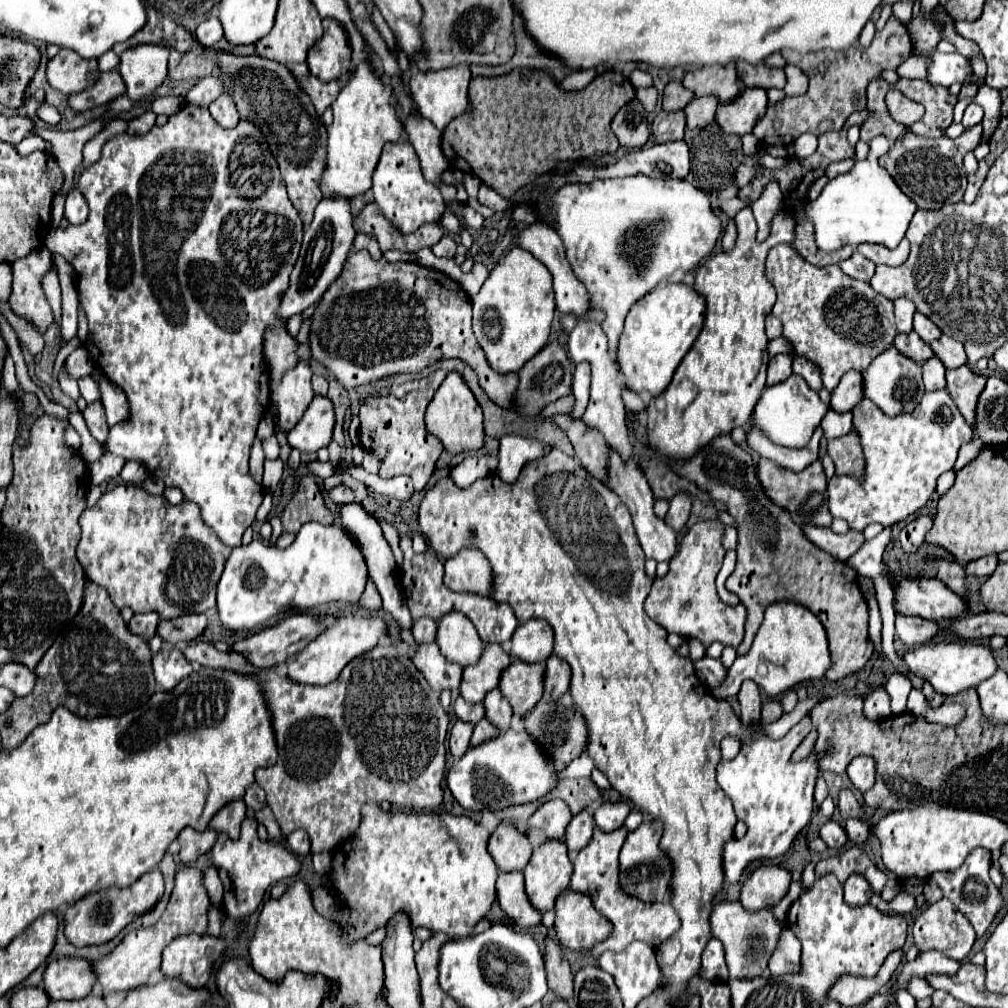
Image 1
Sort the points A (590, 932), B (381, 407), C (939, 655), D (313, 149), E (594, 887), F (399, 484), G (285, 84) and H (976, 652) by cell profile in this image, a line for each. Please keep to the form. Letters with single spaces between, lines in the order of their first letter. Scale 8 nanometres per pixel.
A
B
C H
D G
E
F

